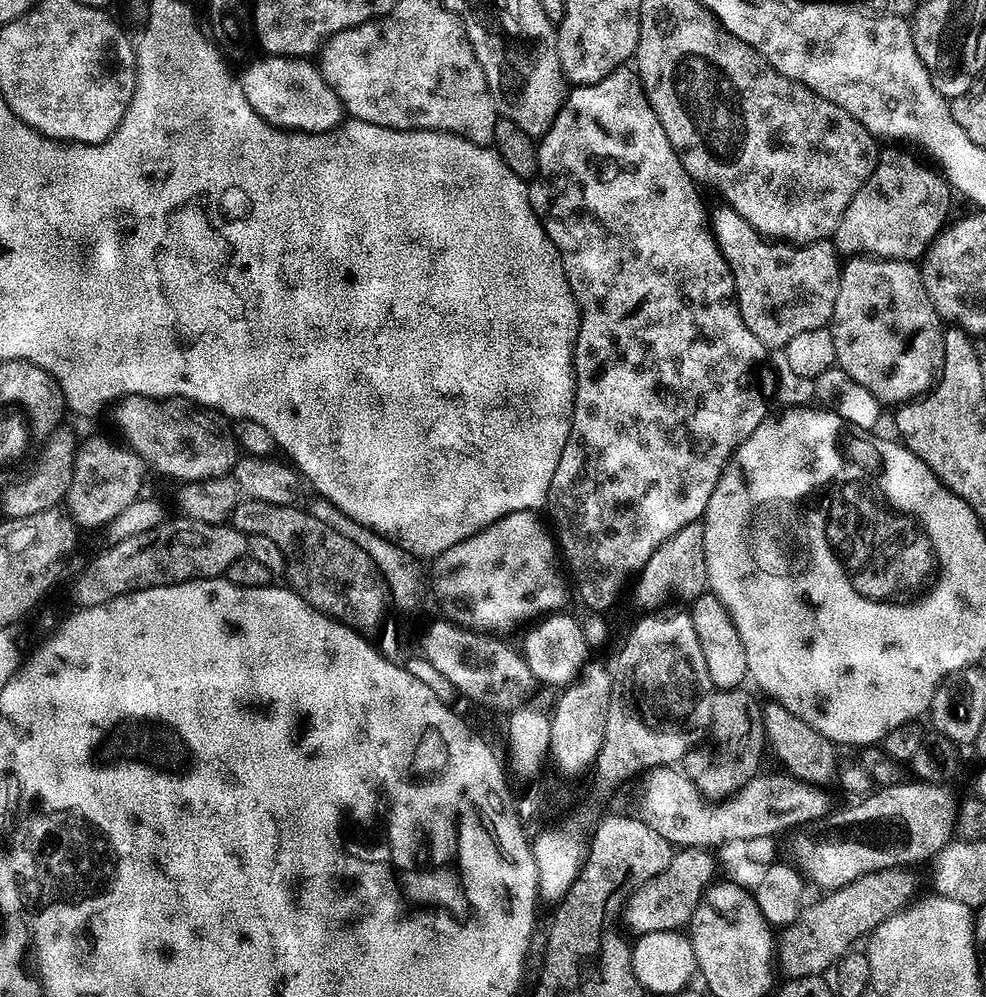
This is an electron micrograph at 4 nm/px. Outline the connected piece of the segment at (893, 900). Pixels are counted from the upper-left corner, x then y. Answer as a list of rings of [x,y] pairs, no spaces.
[[[889,868],[886,872],[871,872],[844,888],[827,893],[825,900],[816,900],[812,905],[801,907],[774,944],[774,960],[789,980],[818,976],[828,971],[836,961],[853,947],[855,940],[863,941],[883,920],[895,912],[907,908],[917,895],[916,880],[911,871]]]

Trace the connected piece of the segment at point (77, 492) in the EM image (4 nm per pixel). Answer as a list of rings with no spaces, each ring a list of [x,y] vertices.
[[[96,436],[85,444],[83,441],[76,449],[72,481],[66,497],[66,511],[73,524],[81,529],[103,529],[114,518],[118,518],[126,506],[141,499],[140,487],[144,484],[144,472],[146,473],[144,460],[131,448],[116,444]]]

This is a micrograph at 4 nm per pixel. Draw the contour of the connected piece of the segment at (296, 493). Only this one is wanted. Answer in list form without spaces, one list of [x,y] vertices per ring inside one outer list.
[[[240,458],[232,471],[213,480],[194,480],[179,485],[176,500],[185,517],[207,524],[223,524],[232,511],[247,500],[261,500],[278,506],[293,506],[300,496],[302,477],[295,467],[279,464],[276,458]]]

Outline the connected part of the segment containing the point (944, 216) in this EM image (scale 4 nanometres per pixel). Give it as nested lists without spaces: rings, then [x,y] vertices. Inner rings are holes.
[[[888,146],[883,149],[882,155],[879,157],[876,168],[870,174],[870,178],[866,178],[866,182],[862,182],[862,190],[858,190],[858,194],[854,194],[854,198],[850,198],[850,206],[846,206],[846,210],[842,214],[842,218],[838,222],[834,233],[834,243],[836,251],[841,257],[844,258],[879,258],[882,260],[910,260],[913,262],[919,261],[923,257],[924,253],[928,251],[928,247],[931,246],[933,240],[940,235],[942,229],[949,223],[950,217],[948,217],[948,207],[952,204],[954,199],[954,193],[948,186],[947,180],[939,171],[936,171],[933,167],[930,167],[927,163],[919,164],[914,157],[908,152],[903,152],[903,147],[900,146]]]

